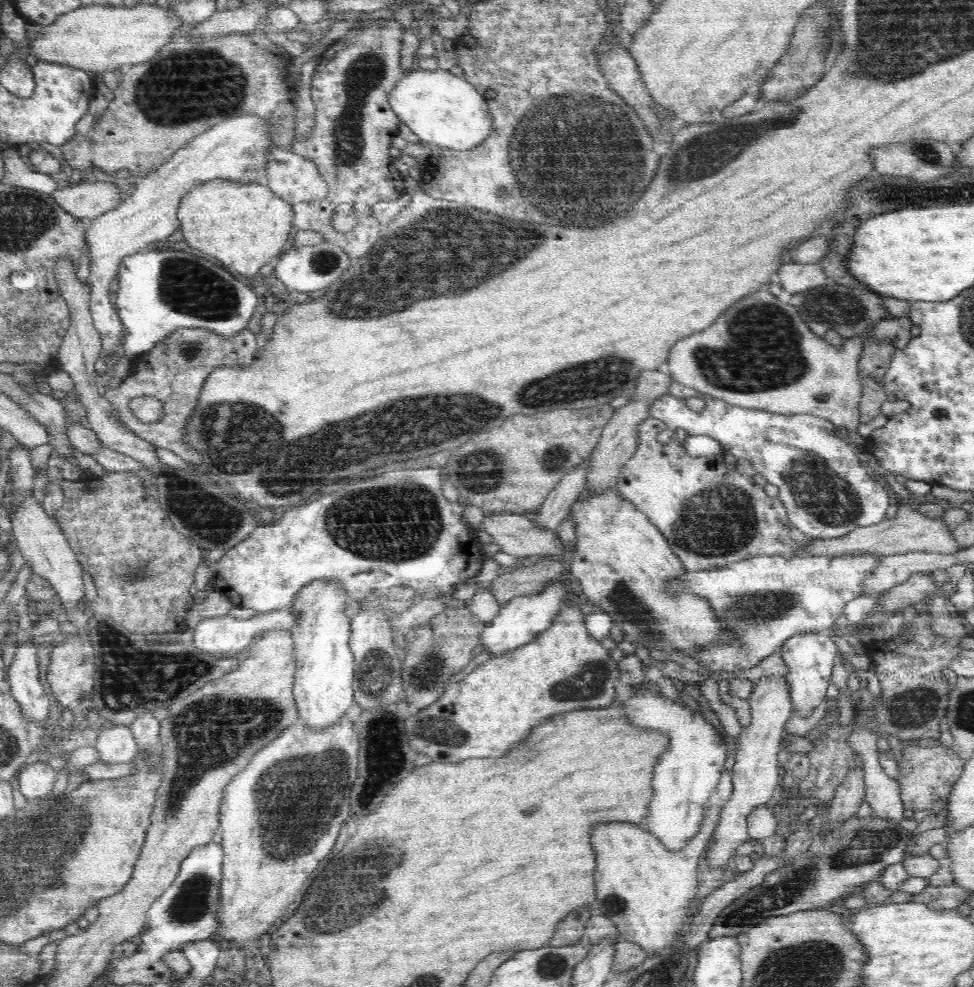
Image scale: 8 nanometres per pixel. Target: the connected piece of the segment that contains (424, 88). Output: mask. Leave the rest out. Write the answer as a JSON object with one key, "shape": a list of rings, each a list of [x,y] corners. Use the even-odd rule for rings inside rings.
{"shape":[[[415,66],[407,71],[388,95],[391,109],[398,115],[398,119],[424,143],[432,143],[444,149],[454,151],[471,150],[484,142],[492,132],[494,119],[490,114],[487,97],[466,79],[456,77],[448,70],[422,70]]]}

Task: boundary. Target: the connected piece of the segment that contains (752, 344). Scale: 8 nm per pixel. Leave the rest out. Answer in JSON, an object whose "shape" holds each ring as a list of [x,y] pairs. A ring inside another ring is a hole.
{"shape":[[[756,292],[756,294],[752,294],[752,296],[748,296],[748,298],[744,298],[744,300],[740,300],[734,308],[730,308],[730,310],[726,310],[718,320],[716,320],[716,324],[712,326],[712,328],[708,328],[708,330],[704,330],[704,332],[696,332],[696,334],[692,334],[692,336],[688,336],[688,338],[684,338],[684,340],[680,340],[680,342],[676,342],[676,346],[670,350],[670,354],[668,354],[668,370],[669,375],[673,378],[674,381],[683,384],[684,386],[689,386],[699,391],[700,393],[707,394],[713,396],[714,399],[724,400],[728,402],[728,404],[732,404],[733,406],[752,409],[760,409],[773,413],[780,413],[785,415],[793,415],[793,414],[809,414],[812,416],[817,416],[823,419],[826,419],[835,425],[842,427],[843,430],[848,432],[847,441],[852,445],[857,447],[859,452],[865,453],[868,452],[866,450],[864,444],[866,442],[866,438],[861,436],[858,433],[858,426],[860,426],[860,400],[862,398],[863,393],[863,384],[862,380],[859,377],[859,360],[861,358],[862,350],[863,350],[863,342],[868,339],[874,339],[876,341],[884,341],[884,340],[892,340],[897,341],[897,347],[900,350],[910,342],[910,328],[912,328],[913,322],[908,317],[896,317],[890,314],[886,320],[880,320],[868,334],[864,334],[864,336],[854,336],[854,338],[848,338],[844,340],[844,344],[837,348],[837,346],[830,344],[827,340],[822,340],[822,337],[818,338],[816,334],[812,334],[808,328],[806,328],[806,324],[800,320],[800,316],[798,316],[798,312],[790,306],[790,304],[786,304],[786,302],[782,302],[782,300],[778,300],[776,296],[772,296],[770,292]]]}

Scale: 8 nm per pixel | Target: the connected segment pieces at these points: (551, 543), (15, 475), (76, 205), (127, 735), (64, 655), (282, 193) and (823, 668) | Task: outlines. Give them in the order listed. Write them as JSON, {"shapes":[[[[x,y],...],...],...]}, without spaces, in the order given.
{"shapes":[[[[492,513],[485,515],[480,526],[494,538],[502,552],[515,557],[535,557],[556,554],[558,551],[572,551],[563,544],[554,530],[539,528],[532,519],[518,513]]],[[[20,443],[7,452],[7,460],[10,461],[9,470],[12,473],[12,502],[10,503],[21,505],[23,498],[32,495],[34,478],[36,478],[30,449]]],[[[90,179],[57,189],[51,196],[72,217],[93,219],[120,206],[128,194],[130,191],[125,195],[116,184]]],[[[130,725],[102,728],[94,747],[99,753],[99,760],[106,764],[132,762],[139,754]]],[[[74,632],[68,635],[63,642],[51,647],[51,661],[48,668],[49,687],[56,700],[70,712],[81,715],[90,714],[90,703],[92,688],[95,684],[96,666],[94,648],[89,638],[79,635],[74,636]]],[[[272,148],[266,160],[267,187],[285,202],[295,205],[324,200],[328,196],[328,185],[310,160],[282,148]]],[[[828,631],[808,632],[792,636],[784,642],[782,658],[789,674],[786,676],[793,714],[800,718],[810,718],[814,710],[822,704],[826,689],[830,685],[832,669],[838,660],[839,649],[829,638]]]]}

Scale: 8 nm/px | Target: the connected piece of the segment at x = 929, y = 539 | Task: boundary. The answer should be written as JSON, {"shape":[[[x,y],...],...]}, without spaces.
{"shape":[[[902,504],[899,507],[897,515],[892,519],[886,518],[878,524],[856,528],[846,534],[846,536],[840,538],[808,538],[808,541],[810,541],[810,544],[806,542],[806,548],[798,550],[798,554],[803,556],[824,555],[829,557],[870,554],[884,557],[914,551],[952,554],[958,548],[956,540],[941,517],[934,519],[924,516],[920,511],[906,504]]]}

